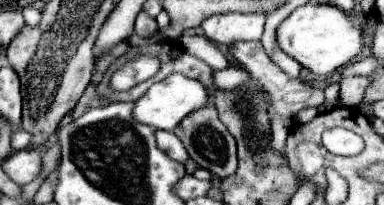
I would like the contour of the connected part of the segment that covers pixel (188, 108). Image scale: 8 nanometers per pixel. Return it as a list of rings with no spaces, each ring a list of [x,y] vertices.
[[[170,74],[166,80],[152,84],[148,88],[148,92],[134,102],[132,116],[136,116],[136,120],[140,120],[142,124],[148,124],[156,130],[172,130],[186,114],[190,114],[196,108],[206,106],[208,100],[210,100],[210,96],[198,80],[186,78],[182,74]]]

